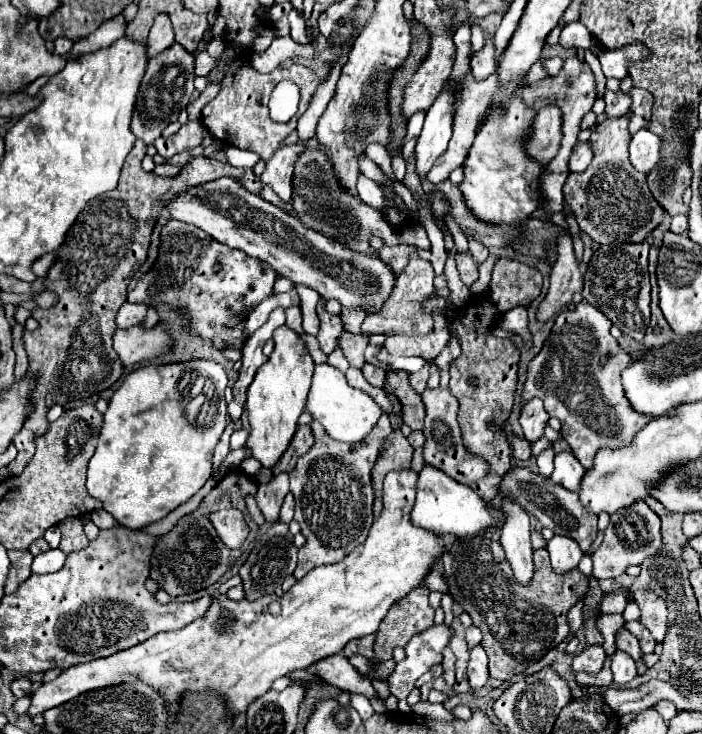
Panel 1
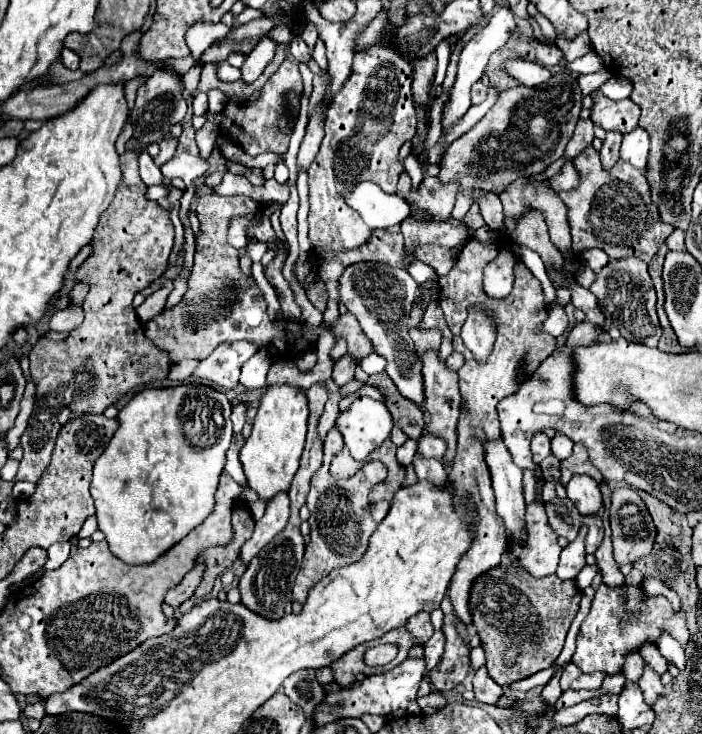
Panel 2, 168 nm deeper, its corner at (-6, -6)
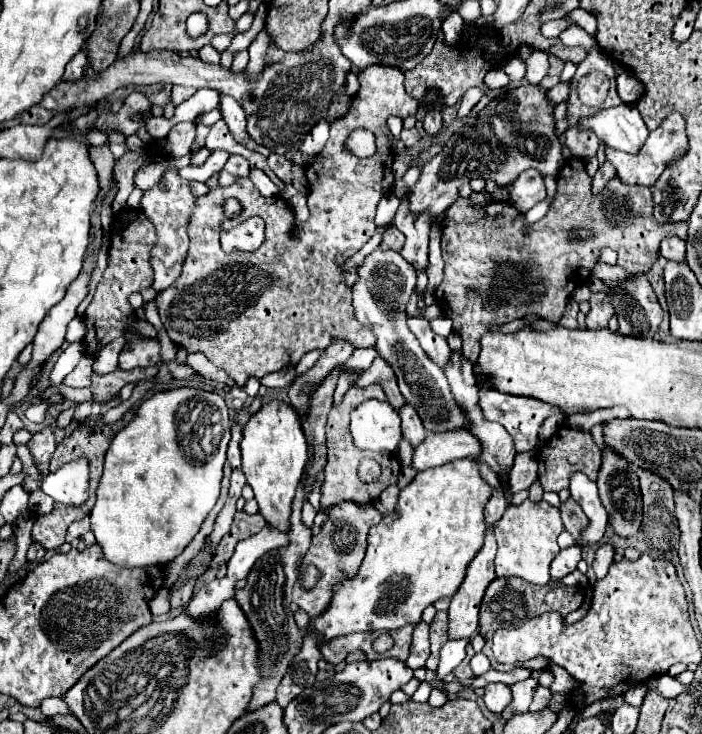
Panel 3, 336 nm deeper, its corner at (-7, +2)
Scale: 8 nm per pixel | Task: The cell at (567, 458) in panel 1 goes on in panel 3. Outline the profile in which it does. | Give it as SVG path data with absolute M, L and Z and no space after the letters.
M577 472L571 476L571 498L583 508L583 512L589 516L591 524L587 526L587 530L583 532L583 544L593 544L593 542L599 542L603 532L605 532L605 526L607 526L607 512L601 504L601 498L599 498L599 490L597 490L597 484Z

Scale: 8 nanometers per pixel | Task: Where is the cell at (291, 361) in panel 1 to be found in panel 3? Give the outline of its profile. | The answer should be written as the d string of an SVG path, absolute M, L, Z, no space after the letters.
M271 400L257 414L253 414L243 428L241 454L243 474L247 476L247 484L255 492L259 512L269 524L287 532L291 502L307 462L307 438L303 434L301 420L295 408L283 400Z

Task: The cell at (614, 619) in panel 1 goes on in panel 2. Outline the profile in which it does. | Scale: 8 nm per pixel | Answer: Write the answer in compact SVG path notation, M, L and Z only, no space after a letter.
M638 652L634 654L628 654L626 656L626 666L624 666L624 676L626 680L630 682L638 682L640 676L642 676L642 670L644 670L644 660Z

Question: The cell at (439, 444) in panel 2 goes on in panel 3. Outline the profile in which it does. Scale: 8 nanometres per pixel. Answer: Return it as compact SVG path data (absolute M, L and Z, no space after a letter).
M447 430L445 434L427 434L423 444L413 452L413 468L425 470L457 458L473 458L481 454L481 444L467 430Z

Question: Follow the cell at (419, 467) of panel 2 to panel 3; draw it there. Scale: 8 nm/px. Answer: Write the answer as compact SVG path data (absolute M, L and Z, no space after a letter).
M405 406L399 410L401 422L403 422L403 436L411 442L413 448L417 448L423 440L425 440L425 428L421 426L421 418L417 416L417 412L411 406Z

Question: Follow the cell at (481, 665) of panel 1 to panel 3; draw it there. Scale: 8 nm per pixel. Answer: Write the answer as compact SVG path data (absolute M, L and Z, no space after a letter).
M491 682L485 686L483 700L491 712L501 714L505 710L505 706L511 702L511 688L503 682Z

